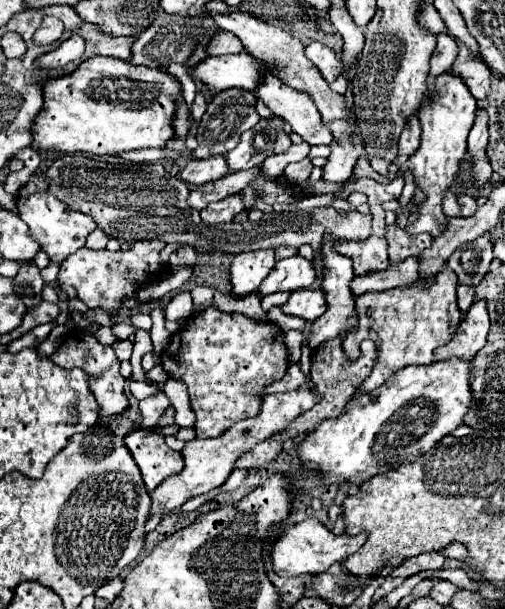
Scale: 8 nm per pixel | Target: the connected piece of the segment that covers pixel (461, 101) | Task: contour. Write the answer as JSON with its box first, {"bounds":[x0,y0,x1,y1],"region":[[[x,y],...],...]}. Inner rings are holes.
{"bounds":[395,73,477,237],"region":[[[443,73],[443,75],[435,77],[433,89],[437,91],[435,97],[427,99],[417,115],[421,121],[421,127],[423,127],[421,147],[403,165],[405,169],[409,169],[413,173],[413,181],[425,193],[425,201],[417,203],[417,205],[409,203],[409,205],[401,207],[397,211],[395,223],[401,229],[407,229],[409,233],[429,233],[431,237],[437,237],[445,231],[445,227],[449,223],[449,217],[443,213],[443,197],[453,187],[455,177],[459,173],[459,165],[465,159],[467,135],[473,127],[473,115],[475,115],[477,107],[475,107],[473,95],[469,93],[469,89],[465,89],[465,83],[451,73]],[[411,209],[417,209],[417,219],[413,223],[409,223]]]}

